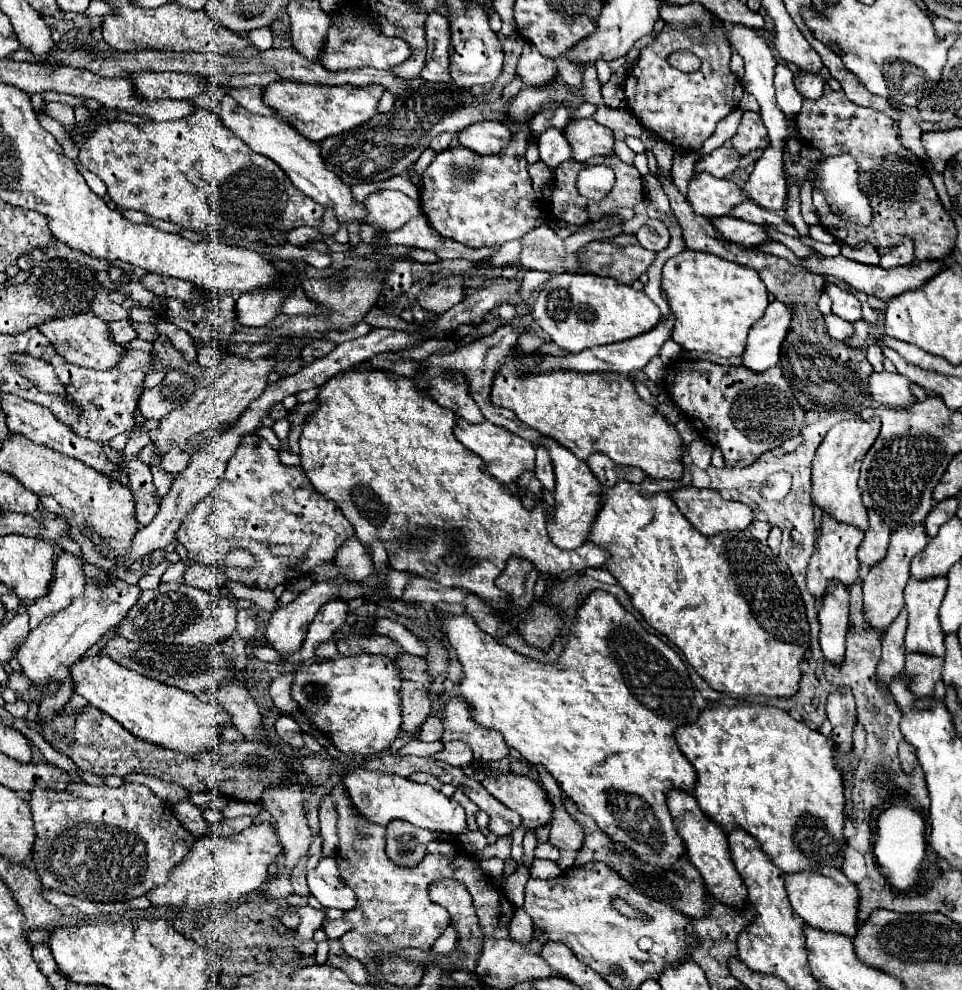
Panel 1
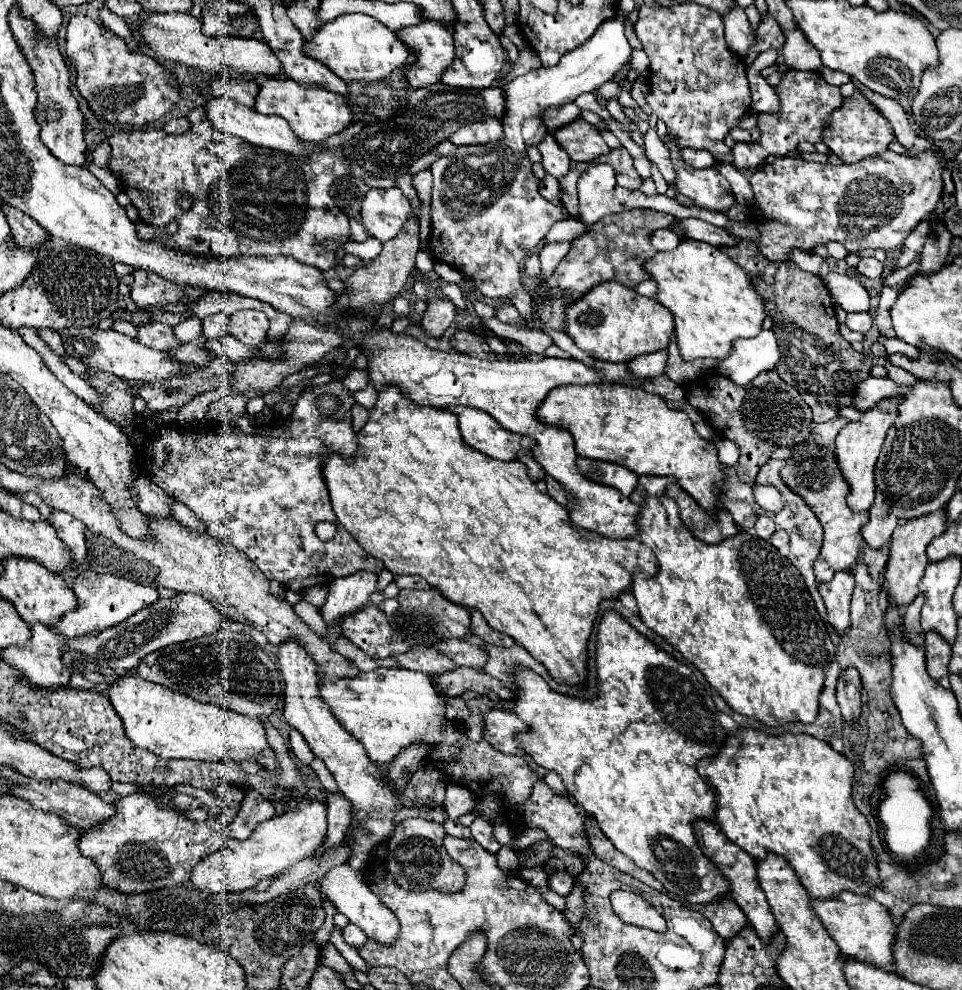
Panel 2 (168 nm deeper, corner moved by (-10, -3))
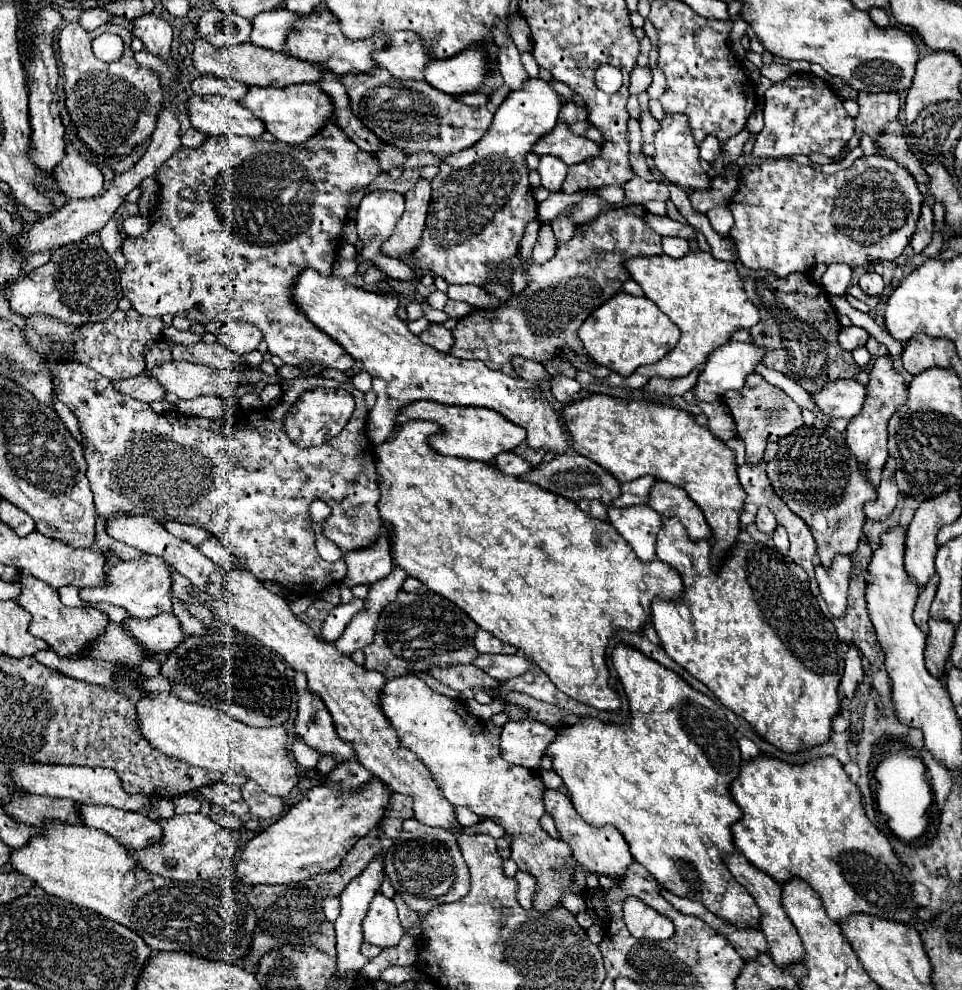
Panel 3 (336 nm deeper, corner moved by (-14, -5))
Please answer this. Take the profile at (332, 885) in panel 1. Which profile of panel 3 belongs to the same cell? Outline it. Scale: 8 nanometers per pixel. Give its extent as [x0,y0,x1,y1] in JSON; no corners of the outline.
[362,892,404,948]

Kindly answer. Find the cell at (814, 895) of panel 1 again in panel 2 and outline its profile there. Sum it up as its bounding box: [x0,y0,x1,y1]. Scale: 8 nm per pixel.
[812,894,896,972]

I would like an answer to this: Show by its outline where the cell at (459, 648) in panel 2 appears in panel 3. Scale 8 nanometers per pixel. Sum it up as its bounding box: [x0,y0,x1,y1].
[472,654,530,680]

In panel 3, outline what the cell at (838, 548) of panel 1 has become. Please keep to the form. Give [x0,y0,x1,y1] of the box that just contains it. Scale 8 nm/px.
[766,426,876,568]

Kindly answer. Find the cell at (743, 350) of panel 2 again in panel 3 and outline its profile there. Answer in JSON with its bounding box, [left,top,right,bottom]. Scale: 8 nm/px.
[694,340,766,402]

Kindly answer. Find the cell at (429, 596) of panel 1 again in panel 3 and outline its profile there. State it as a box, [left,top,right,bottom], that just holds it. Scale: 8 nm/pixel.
[402,576,428,594]

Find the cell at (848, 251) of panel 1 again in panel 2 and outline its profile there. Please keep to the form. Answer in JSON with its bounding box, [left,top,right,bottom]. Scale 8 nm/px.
[858,258,882,278]

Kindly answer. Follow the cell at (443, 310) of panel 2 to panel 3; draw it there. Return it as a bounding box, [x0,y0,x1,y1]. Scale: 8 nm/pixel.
[418,324,454,352]

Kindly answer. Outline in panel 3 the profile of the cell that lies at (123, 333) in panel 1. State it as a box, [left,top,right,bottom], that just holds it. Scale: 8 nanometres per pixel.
[170,342,244,368]

